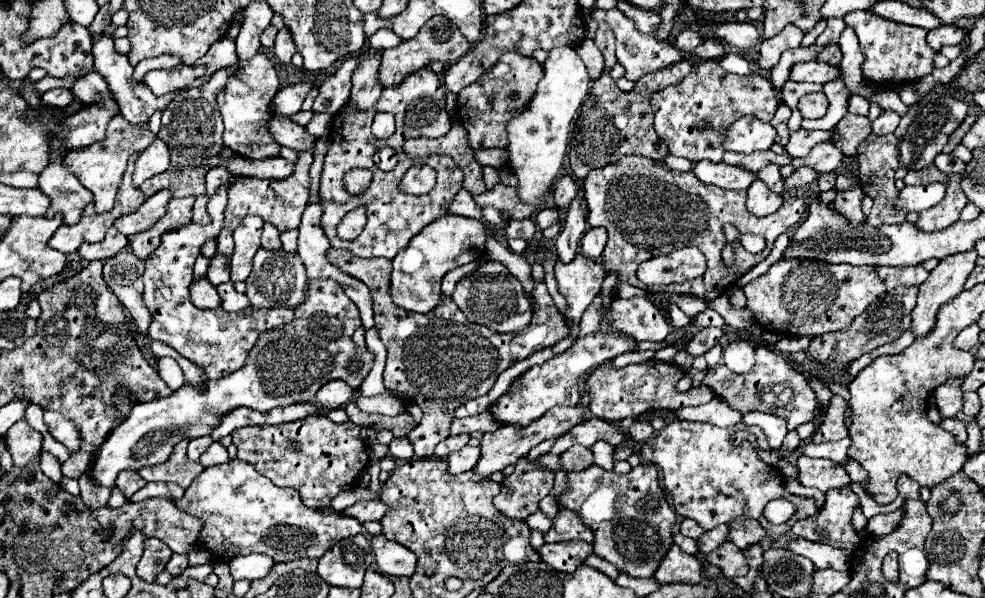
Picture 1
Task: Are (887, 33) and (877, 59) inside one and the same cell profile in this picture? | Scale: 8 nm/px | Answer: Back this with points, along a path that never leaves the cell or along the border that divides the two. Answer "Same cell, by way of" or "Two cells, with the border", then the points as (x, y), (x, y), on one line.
Same cell, by way of (877, 46)

